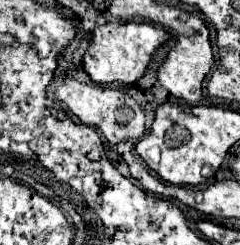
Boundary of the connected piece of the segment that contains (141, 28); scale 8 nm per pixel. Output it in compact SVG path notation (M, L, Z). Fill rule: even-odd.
M109 23L101 27L101 33L91 35L91 43L83 55L83 69L95 83L135 83L143 77L153 51L167 39L167 31L149 23Z

